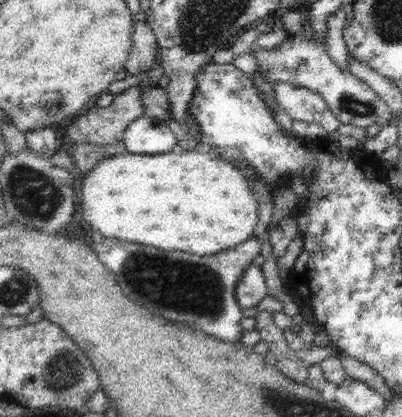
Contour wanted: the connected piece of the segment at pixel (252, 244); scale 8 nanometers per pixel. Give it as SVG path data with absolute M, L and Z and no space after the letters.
M99 231L91 233L91 241L101 261L111 269L123 287L125 295L135 299L169 321L185 324L224 342L239 342L242 331L239 321L242 307L237 303L234 289L247 266L260 253L261 243L252 236L237 247L215 255L187 255L179 251L159 251L137 243L121 243L105 239Z

